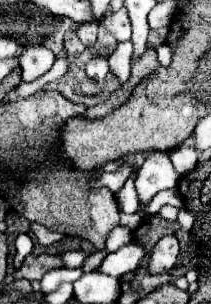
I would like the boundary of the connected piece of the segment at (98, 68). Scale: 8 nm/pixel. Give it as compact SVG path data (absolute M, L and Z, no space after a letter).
M92 58L86 64L86 76L88 78L102 82L106 78L106 74L108 74L108 60L106 58Z

